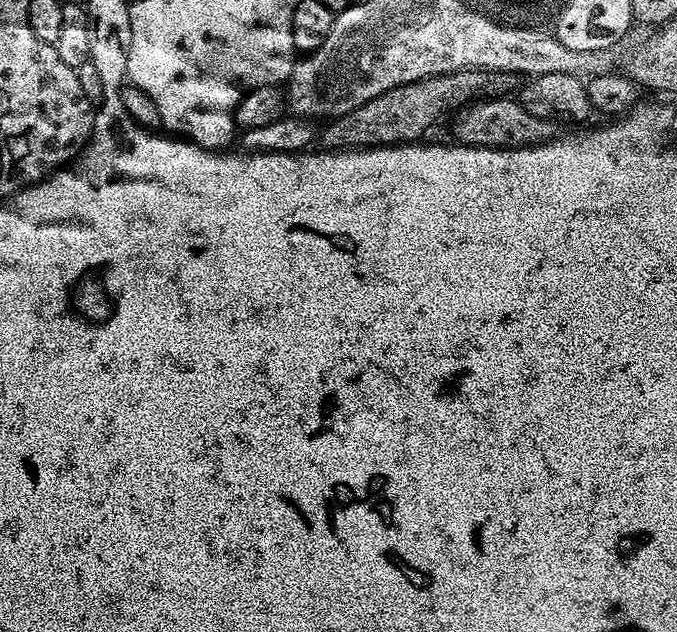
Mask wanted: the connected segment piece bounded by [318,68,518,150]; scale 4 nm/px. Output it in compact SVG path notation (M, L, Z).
M471 68L462 72L451 72L419 80L414 84L403 84L394 90L366 102L358 110L325 123L318 132L318 144L324 150L355 150L357 148L383 148L401 142L416 142L439 116L454 108L461 109L484 98L504 98L512 87L517 87L517 73L485 72Z

